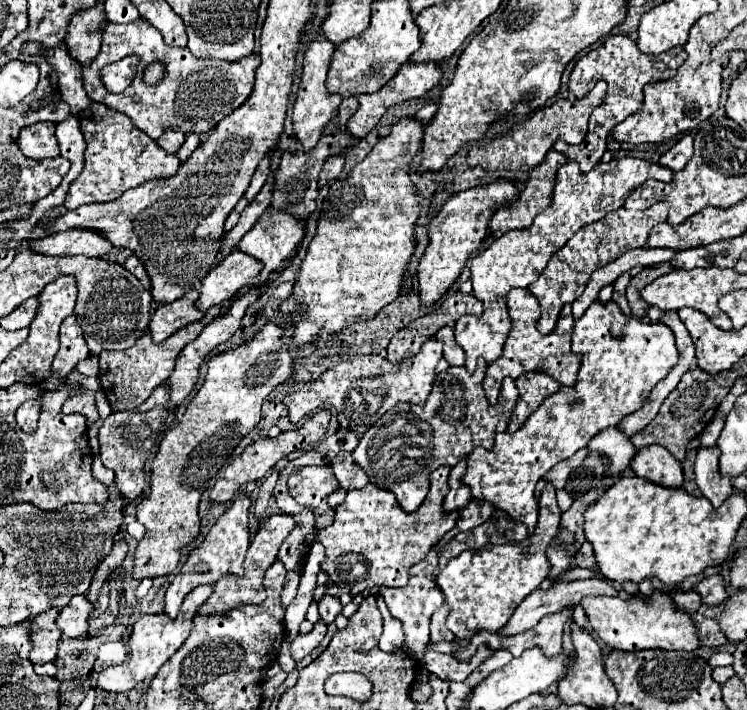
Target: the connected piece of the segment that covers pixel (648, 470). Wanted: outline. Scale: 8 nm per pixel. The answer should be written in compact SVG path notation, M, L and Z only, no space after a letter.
M650 445L640 449L632 459L630 467L636 471L638 477L648 479L662 487L678 489L684 483L680 461L674 459L674 455L660 445Z

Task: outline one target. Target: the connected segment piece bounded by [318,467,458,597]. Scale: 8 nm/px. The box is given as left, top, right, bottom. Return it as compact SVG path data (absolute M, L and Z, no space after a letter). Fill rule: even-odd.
M438 467L430 475L430 491L424 503L414 513L402 511L390 491L374 487L372 483L368 483L364 489L348 491L346 501L336 507L334 523L318 531L318 537L326 547L326 561L320 565L320 569L336 587L348 585L352 597L364 593L366 589L372 589L374 585L408 585L410 567L420 563L458 519L458 515L442 515L442 499L448 491L448 473L450 467Z

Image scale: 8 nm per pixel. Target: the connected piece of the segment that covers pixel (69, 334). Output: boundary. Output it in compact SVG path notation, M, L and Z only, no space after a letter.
M68 315L62 325L60 325L59 332L60 348L58 350L58 357L54 361L54 375L42 383L42 389L58 389L62 387L62 379L66 379L66 375L82 361L90 355L88 345L82 337L82 329L76 323L74 315Z

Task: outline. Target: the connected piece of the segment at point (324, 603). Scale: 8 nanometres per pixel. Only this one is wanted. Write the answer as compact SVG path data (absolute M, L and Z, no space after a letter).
M324 595L324 599L318 603L318 609L320 609L320 617L326 625L334 623L336 615L342 611L342 603L336 599L336 597L330 597L330 595Z

